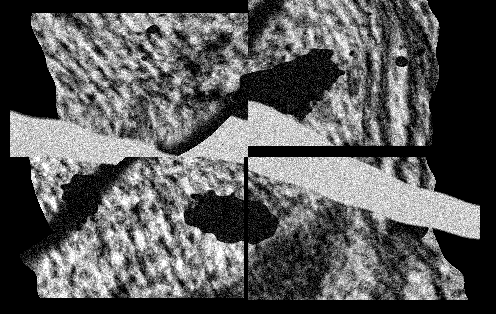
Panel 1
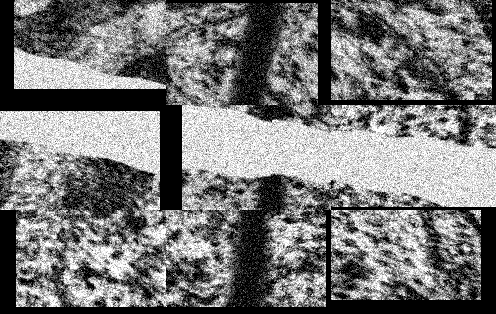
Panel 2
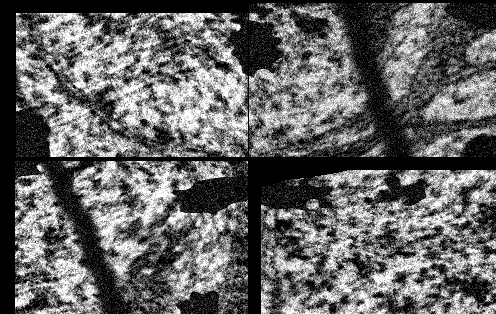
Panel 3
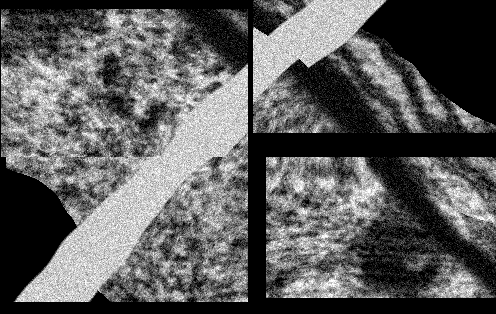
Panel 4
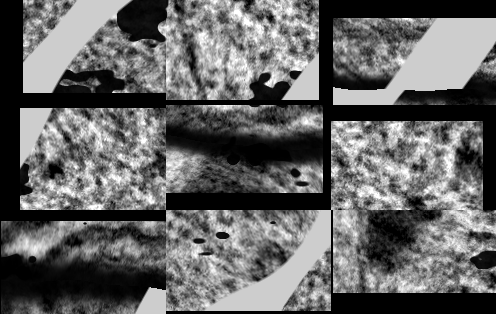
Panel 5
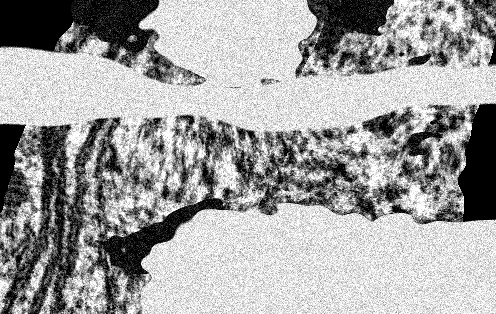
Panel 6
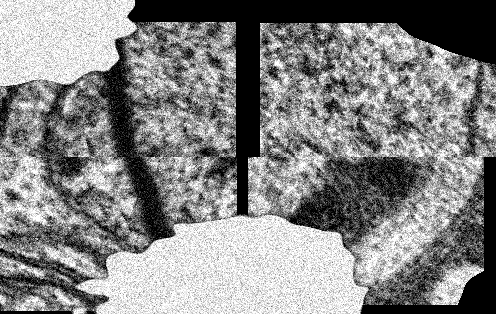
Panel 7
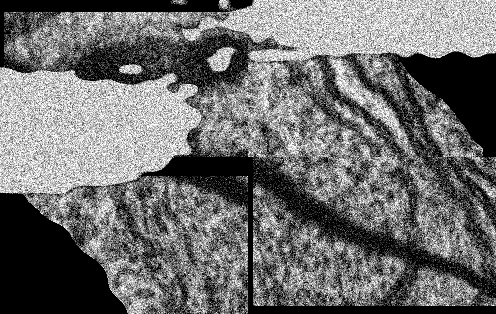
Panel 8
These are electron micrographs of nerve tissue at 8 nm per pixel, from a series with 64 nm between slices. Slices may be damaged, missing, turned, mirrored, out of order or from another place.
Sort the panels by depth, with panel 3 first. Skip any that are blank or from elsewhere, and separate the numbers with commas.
3, 2, 7, 5, 8, 6, 4, 1

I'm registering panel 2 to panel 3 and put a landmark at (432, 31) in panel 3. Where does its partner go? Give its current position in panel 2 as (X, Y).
(89, 39)

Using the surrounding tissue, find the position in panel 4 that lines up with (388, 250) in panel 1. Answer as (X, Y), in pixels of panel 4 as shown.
(469, 170)

